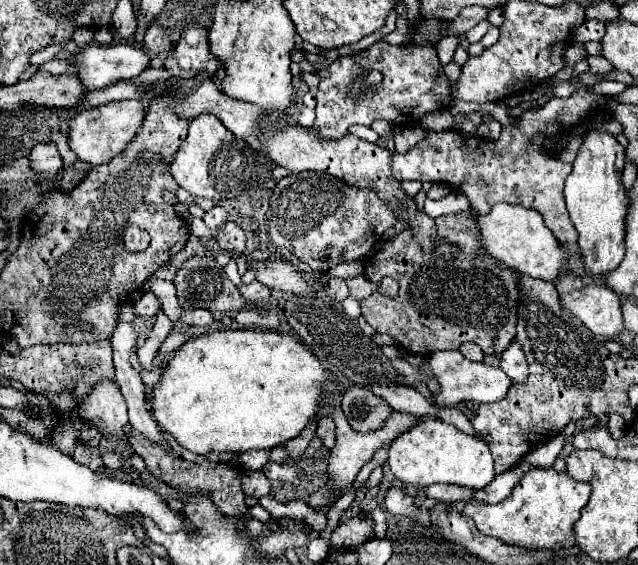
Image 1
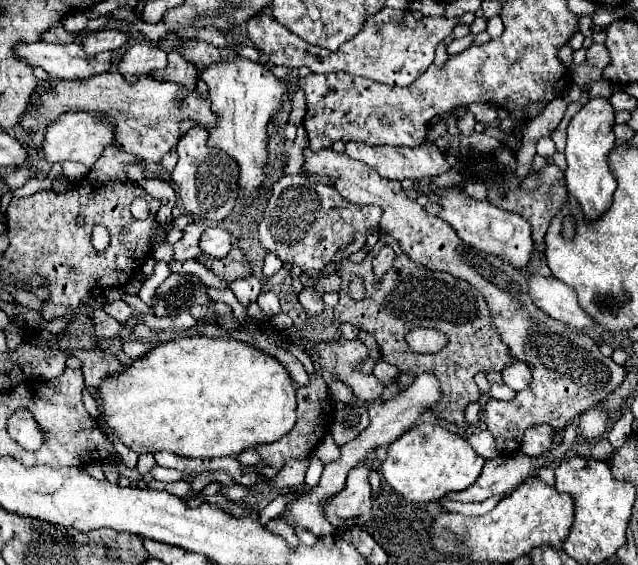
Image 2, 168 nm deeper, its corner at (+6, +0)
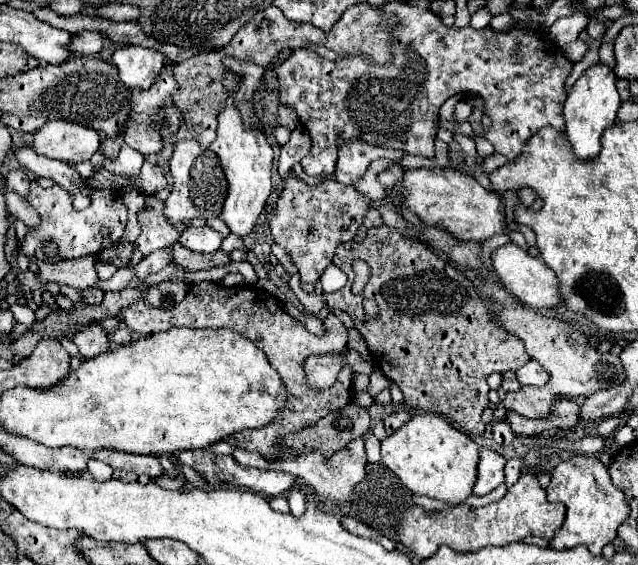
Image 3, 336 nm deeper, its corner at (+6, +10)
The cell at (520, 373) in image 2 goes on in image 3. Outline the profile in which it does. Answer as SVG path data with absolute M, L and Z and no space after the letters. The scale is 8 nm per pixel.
M530 360L528 364L524 364L518 372L516 372L516 376L518 376L518 382L524 386L524 384L530 384L530 386L544 386L548 380L550 380L550 374L538 364L538 362L534 362L534 360Z

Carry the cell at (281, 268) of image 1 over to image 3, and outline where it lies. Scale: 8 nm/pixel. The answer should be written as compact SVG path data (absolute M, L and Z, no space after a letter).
M178 242L172 246L172 264L186 270L206 270L214 266L224 266L228 262L230 262L230 256L222 250L212 254L198 254L198 252L182 248Z

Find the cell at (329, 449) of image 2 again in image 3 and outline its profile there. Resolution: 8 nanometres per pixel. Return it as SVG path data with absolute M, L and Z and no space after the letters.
M356 438L352 440L346 448L338 450L332 458L324 458L322 454L318 452L308 452L308 454L302 454L302 456L288 456L284 460L278 460L278 462L268 462L262 458L262 454L258 452L248 452L248 450L242 450L242 448L236 448L232 452L232 458L236 462L240 462L242 466L254 466L254 468L260 468L260 470L268 470L268 468L274 468L274 470L282 470L282 472L290 472L294 474L296 478L300 478L304 484L308 484L314 494L320 498L322 502L322 510L336 510L338 508L338 502L342 500L348 500L354 486L364 478L366 474L366 452L364 452L364 438Z

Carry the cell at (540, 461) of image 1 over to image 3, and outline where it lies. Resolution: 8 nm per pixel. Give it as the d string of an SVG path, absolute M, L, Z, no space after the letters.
M482 448L480 450L480 464L478 464L478 480L474 484L474 494L484 496L490 494L494 488L498 488L504 482L504 456Z

